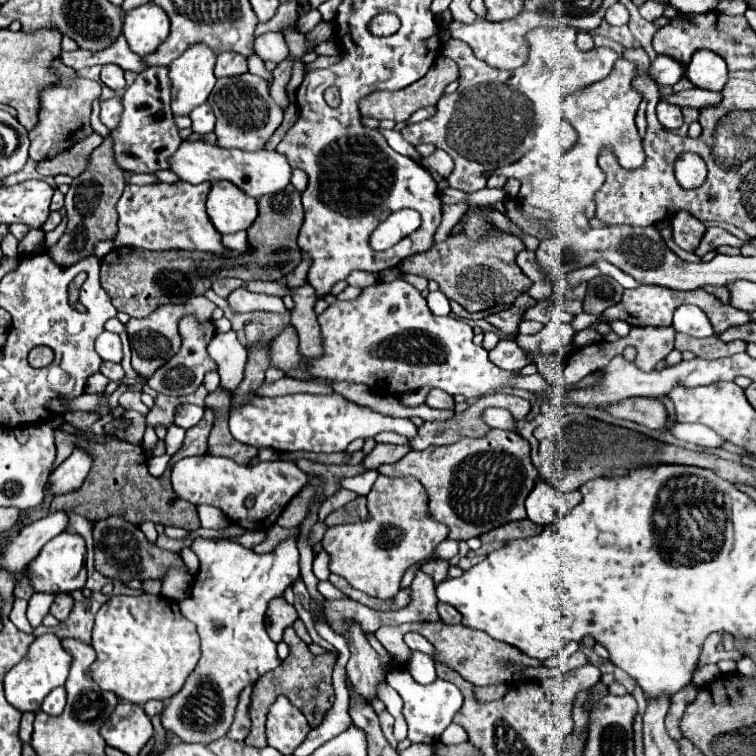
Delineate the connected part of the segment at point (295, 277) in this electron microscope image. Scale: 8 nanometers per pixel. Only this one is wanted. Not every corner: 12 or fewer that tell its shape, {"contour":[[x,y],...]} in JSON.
{"contour":[[302,255],[300,265],[288,277],[288,287],[302,287],[310,259]]}

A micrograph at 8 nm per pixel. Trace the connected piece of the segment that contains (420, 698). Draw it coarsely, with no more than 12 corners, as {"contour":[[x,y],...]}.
{"contour":[[404,667],[386,681],[404,701],[408,739],[436,743],[462,709],[446,681],[422,685]]}

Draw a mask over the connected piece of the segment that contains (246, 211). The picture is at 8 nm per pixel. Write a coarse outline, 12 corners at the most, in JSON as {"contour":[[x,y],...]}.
{"contour":[[212,183],[206,211],[222,233],[248,229],[256,199]]}

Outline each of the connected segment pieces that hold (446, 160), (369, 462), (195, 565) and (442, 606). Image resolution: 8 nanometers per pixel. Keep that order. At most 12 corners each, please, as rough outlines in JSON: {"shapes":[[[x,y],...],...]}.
{"shapes":[[[436,149],[420,159],[426,171],[446,177],[452,171],[452,159]],[[376,443],[362,467],[378,469],[396,463],[408,453],[408,445]],[[189,547],[181,550],[181,557],[189,572],[196,574],[199,559]],[[438,603],[440,619],[448,625],[462,621],[462,615],[446,603]]]}

